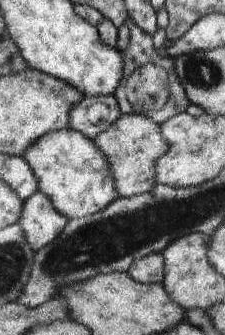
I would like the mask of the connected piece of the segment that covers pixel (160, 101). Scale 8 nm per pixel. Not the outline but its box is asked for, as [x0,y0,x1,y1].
[115,19,190,124]

